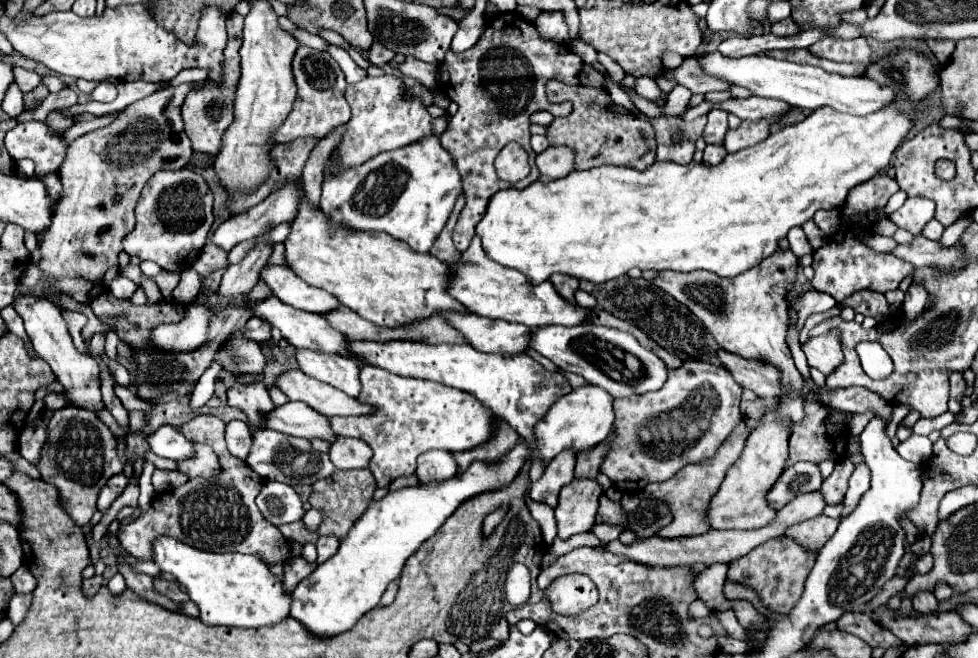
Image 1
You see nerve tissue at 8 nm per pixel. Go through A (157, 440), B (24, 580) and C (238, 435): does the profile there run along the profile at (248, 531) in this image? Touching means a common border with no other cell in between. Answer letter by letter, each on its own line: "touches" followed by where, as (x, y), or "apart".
A: touches (186, 437)
B: apart
C: touches (228, 448)

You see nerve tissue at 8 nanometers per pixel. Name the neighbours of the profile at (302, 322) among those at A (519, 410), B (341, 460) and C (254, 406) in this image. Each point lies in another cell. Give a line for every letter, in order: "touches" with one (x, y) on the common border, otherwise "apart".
A: touches (348, 350)
B: apart
C: apart

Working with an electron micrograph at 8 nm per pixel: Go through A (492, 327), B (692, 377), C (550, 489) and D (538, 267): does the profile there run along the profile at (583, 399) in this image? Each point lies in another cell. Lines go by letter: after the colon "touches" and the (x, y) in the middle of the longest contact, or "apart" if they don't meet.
A: apart
B: touches (613, 414)
C: touches (561, 451)
D: apart

